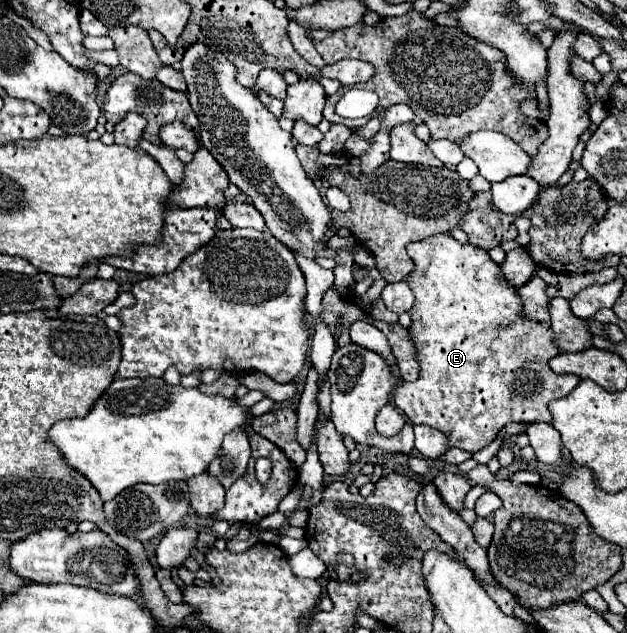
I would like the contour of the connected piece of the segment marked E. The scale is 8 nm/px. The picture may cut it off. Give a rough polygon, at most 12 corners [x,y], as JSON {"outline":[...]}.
{"outline":[[411,241],[413,425],[481,451],[581,381],[483,249]]}

